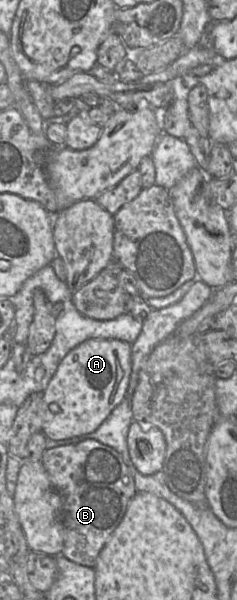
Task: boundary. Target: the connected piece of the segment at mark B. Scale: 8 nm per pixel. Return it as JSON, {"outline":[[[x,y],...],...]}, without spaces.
{"outline":[[[87,439],[78,444],[46,449],[41,462],[52,486],[62,497],[64,539],[62,554],[74,563],[95,567],[101,551],[137,493],[132,473],[119,452],[94,439]]]}

